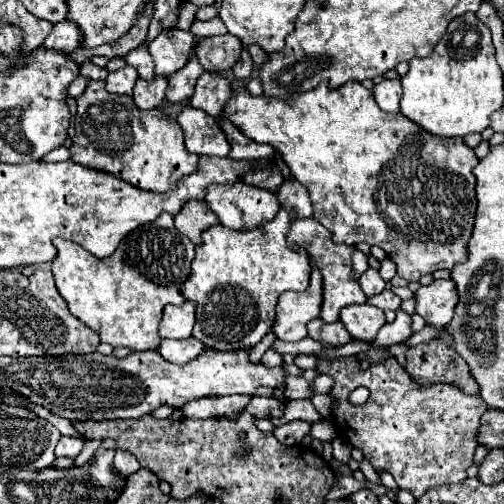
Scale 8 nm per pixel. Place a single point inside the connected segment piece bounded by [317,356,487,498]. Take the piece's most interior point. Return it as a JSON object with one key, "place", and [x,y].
{"place":[425,434]}

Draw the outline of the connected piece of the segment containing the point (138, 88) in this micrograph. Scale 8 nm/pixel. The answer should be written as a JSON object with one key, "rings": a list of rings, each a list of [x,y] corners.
{"rings":[[[155,76],[153,80],[139,78],[133,88],[133,100],[141,110],[153,110],[163,102],[167,86],[169,80],[165,76]]]}

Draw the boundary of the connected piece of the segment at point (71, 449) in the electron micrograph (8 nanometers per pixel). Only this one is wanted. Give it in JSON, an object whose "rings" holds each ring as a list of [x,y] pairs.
{"rings":[[[63,436],[57,444],[57,450],[55,450],[55,456],[61,458],[61,456],[71,456],[71,458],[77,458],[79,452],[83,450],[83,440],[81,438],[75,438],[75,436]]]}

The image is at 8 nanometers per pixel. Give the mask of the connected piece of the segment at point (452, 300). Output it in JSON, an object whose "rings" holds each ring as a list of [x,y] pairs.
{"rings":[[[447,278],[433,280],[429,286],[421,286],[415,292],[415,298],[417,314],[421,314],[431,326],[447,326],[453,320],[459,302],[459,292],[453,278]]]}

